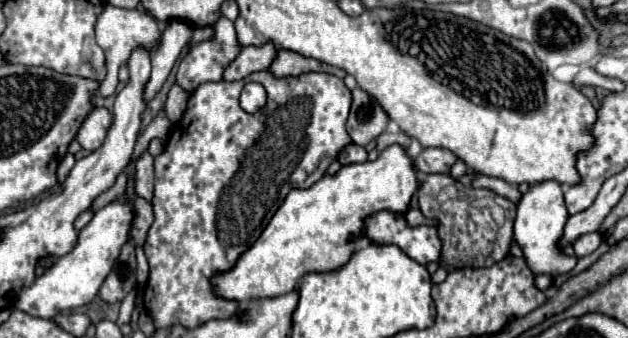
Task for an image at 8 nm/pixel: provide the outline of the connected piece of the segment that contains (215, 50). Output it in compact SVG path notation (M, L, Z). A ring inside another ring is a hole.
M219 17L219 21L213 25L213 37L207 39L207 41L199 41L197 45L191 45L189 53L181 59L175 83L181 89L185 89L187 93L193 93L201 83L223 81L223 69L241 53L241 49L243 47L237 41L237 33L235 33L233 23L225 17Z

